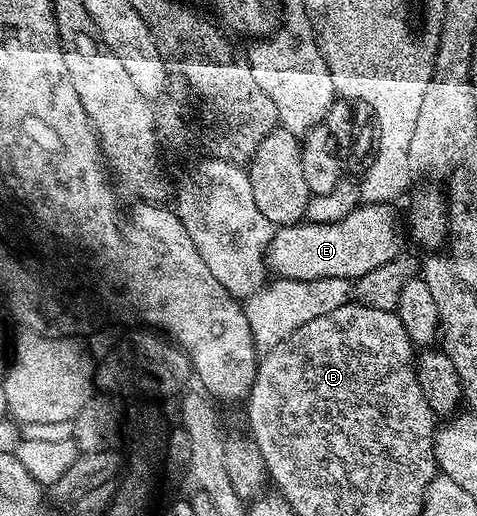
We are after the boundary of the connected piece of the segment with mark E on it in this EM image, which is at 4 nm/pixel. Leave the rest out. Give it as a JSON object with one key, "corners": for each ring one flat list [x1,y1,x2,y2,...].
{"corners":[[364,203,341,223,301,221,290,227,281,227,273,236,266,262,281,279,296,279,298,282,315,279,357,281,371,270,405,254,406,231,401,220,400,223,396,220,394,208,392,203]]}

